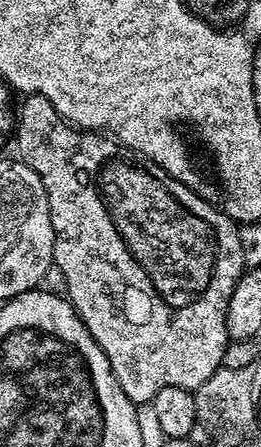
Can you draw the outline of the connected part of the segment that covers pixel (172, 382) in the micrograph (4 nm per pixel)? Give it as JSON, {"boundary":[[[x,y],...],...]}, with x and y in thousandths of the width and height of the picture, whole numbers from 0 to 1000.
{"boundary":[[[103,213],[80,224],[77,237],[61,248],[61,313],[69,311],[69,347],[65,353],[92,369],[107,369],[107,378],[123,378],[153,396],[153,405],[169,414],[169,432],[184,432],[184,477],[199,485],[199,521],[207,523],[207,584],[203,595],[215,606],[238,613],[238,633],[253,640],[245,649],[249,667],[268,671],[272,682],[291,691],[291,700],[307,709],[307,718],[322,718],[322,727],[337,736],[337,745],[352,745],[352,754],[368,763],[368,772],[383,772],[383,781],[398,781],[398,799],[414,799],[414,817],[429,826],[429,834],[444,843],[444,852],[460,852],[460,870],[475,870],[483,886],[498,890],[517,906],[540,906],[571,902],[575,895],[598,888],[598,879],[613,879],[613,870],[644,870],[648,866],[686,866],[709,875],[755,877],[766,861],[782,861],[782,852],[797,852],[797,843],[812,843],[812,834],[828,834],[839,821],[851,819],[851,801],[858,799],[858,781],[874,765],[874,752],[866,747],[866,711],[874,709],[874,673],[889,673],[889,655],[904,647],[904,638],[920,629],[920,620],[935,613],[935,591],[927,586],[927,568],[920,566],[920,530],[912,528],[916,501],[897,492],[877,490],[858,474],[839,472],[831,463],[812,461],[797,450],[782,450],[782,441],[766,441],[736,423],[720,423],[720,414],[705,414],[690,405],[674,405],[674,396],[659,396],[628,378],[613,378],[613,369],[598,369],[579,356],[556,356],[544,378],[529,374],[529,396],[567,396],[567,405],[582,405],[582,441],[644,441],[628,445],[628,463],[636,463],[636,450],[644,450],[644,472],[636,485],[651,485],[651,499],[667,503],[667,485],[690,485],[697,481],[697,503],[705,508],[766,508],[774,490],[820,499],[828,517],[835,517],[835,539],[843,539],[843,553],[805,553],[805,597],[797,597],[797,620],[789,620],[789,633],[766,642],[766,647],[713,647],[713,651],[628,651],[605,642],[605,664],[590,673],[590,655],[575,647],[575,638],[559,633],[552,615],[529,611],[529,597],[506,593],[506,579],[490,575],[490,566],[475,562],[467,544],[452,539],[421,494],[406,490],[406,477],[398,477],[398,450],[406,450],[406,418],[398,418],[398,365],[414,351],[429,347],[475,347],[475,329],[464,320],[441,315],[418,300],[364,298],[356,293],[318,293],[264,275],[238,264],[230,255],[165,213]]]}

